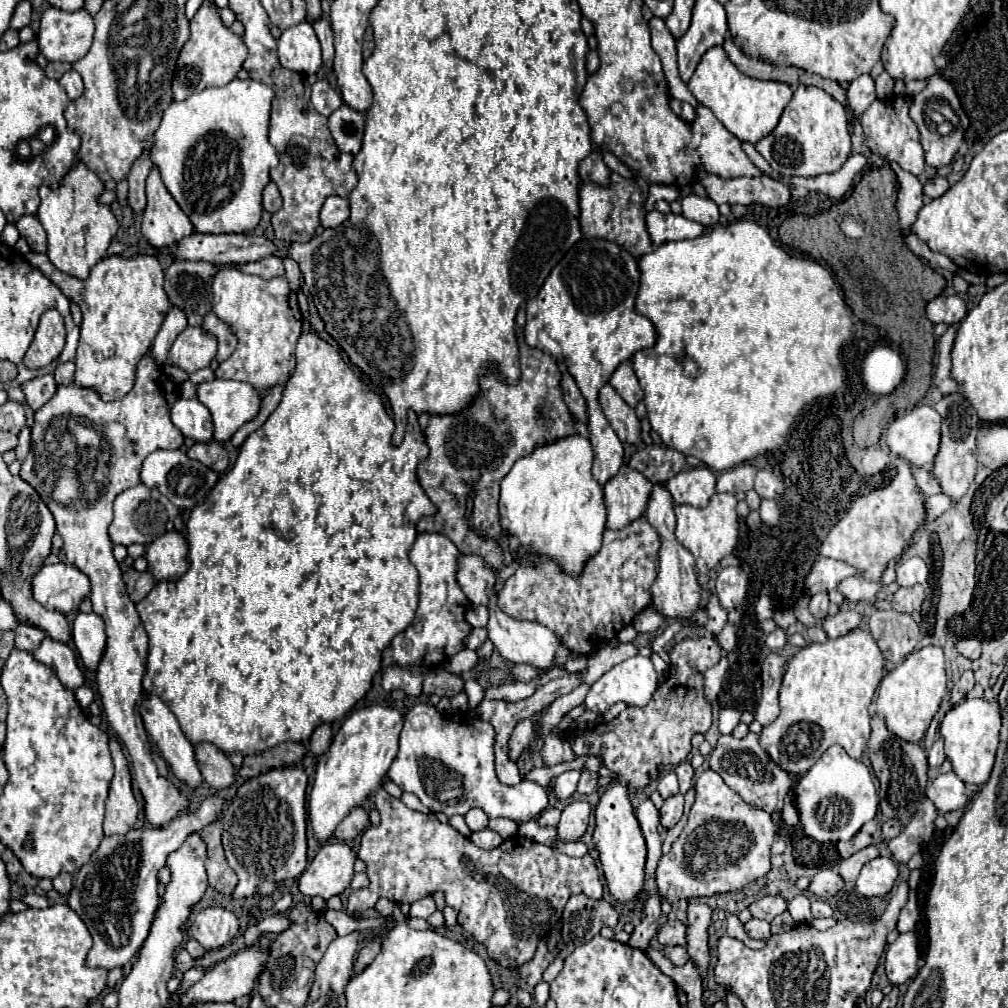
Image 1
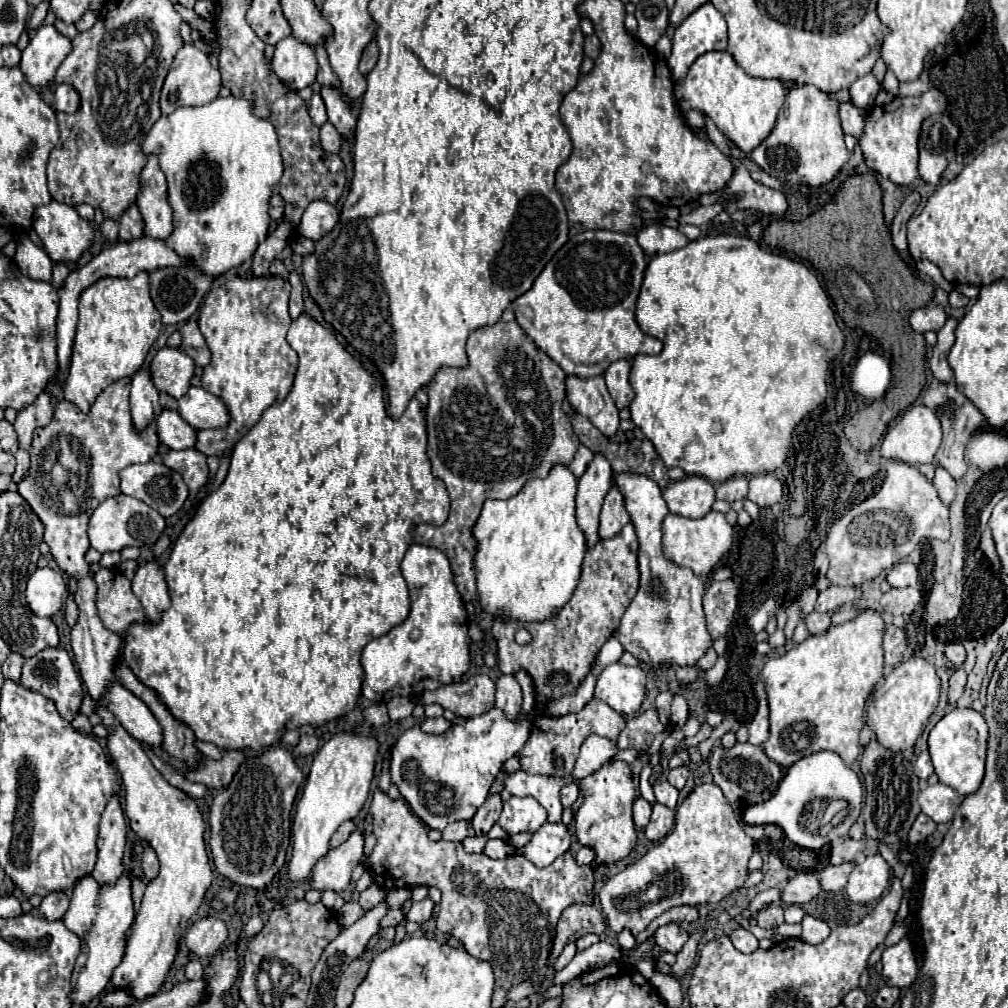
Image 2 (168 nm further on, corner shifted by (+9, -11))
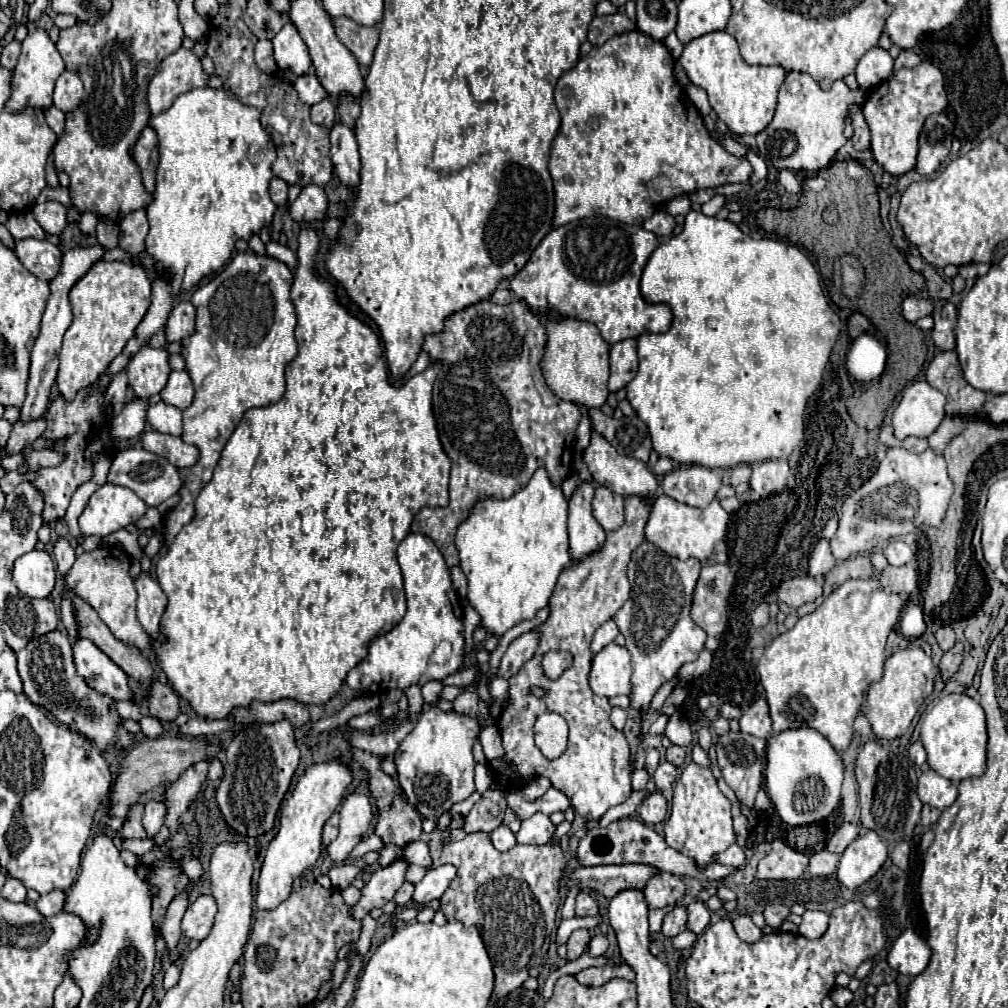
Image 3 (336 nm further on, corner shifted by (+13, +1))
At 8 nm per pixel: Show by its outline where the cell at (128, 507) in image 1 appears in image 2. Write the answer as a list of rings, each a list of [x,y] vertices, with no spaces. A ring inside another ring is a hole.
[[[118,494],[114,498],[106,498],[90,516],[90,526],[88,526],[88,536],[90,536],[90,546],[96,548],[98,552],[120,552],[128,546],[154,546],[156,540],[164,534],[166,530],[166,520],[152,510],[148,504],[144,504],[138,498]]]

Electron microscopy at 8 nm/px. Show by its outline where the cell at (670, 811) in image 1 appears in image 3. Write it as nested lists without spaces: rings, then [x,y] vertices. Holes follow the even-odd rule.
[[[652,792],[642,804],[640,804],[640,818],[644,824],[654,826],[666,820],[668,814],[668,802],[660,792]]]

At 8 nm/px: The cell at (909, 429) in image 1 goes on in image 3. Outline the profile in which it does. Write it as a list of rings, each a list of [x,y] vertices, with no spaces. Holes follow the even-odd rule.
[[[926,380],[912,382],[894,410],[892,426],[896,438],[906,436],[930,436],[944,420],[946,396],[932,388]]]

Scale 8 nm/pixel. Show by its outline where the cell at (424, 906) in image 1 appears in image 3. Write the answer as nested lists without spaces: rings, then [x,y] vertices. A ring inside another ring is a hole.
[[[442,864],[436,866],[432,870],[428,870],[428,874],[422,878],[422,882],[416,884],[414,890],[414,902],[416,904],[428,904],[430,900],[436,900],[444,894],[444,890],[448,888],[448,884],[454,880],[456,876],[456,868],[452,864]]]

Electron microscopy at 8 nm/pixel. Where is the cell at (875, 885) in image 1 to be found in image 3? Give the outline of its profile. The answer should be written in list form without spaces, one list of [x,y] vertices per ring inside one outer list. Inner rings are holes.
[[[874,830],[858,836],[840,856],[838,862],[838,882],[846,888],[858,888],[868,882],[886,860],[886,844]]]

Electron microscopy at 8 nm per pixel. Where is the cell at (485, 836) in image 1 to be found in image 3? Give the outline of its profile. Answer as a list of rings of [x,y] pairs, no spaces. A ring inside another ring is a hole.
[[[506,824],[498,826],[498,828],[490,834],[490,838],[492,838],[494,848],[500,850],[500,852],[506,852],[506,850],[510,850],[510,848],[516,844],[516,836],[510,832],[510,828],[508,828]]]

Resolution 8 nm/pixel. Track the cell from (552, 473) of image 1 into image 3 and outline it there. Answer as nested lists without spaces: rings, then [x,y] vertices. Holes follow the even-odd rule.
[[[538,468],[528,486],[518,490],[512,498],[486,498],[478,502],[468,520],[460,524],[456,532],[456,548],[460,554],[460,568],[468,578],[468,602],[480,614],[480,624],[488,634],[502,636],[518,622],[532,620],[540,608],[548,606],[554,584],[564,566],[570,562],[566,520],[568,502],[562,494],[562,488],[556,488],[550,482],[544,468]]]

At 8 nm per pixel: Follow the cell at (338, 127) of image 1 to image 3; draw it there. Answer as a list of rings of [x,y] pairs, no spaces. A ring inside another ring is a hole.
[[[324,98],[322,102],[312,106],[312,120],[314,120],[314,124],[332,128],[336,122],[336,106],[328,98]]]

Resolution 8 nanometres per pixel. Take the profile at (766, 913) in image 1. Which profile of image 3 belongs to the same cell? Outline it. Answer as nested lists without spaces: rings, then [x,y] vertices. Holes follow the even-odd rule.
[[[770,904],[766,910],[764,910],[764,918],[766,918],[766,924],[772,926],[772,928],[780,928],[782,922],[790,916],[790,908],[782,906],[782,904]]]

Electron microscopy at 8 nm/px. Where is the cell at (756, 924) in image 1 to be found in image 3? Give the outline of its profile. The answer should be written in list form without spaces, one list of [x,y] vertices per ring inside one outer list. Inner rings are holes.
[[[738,916],[734,920],[734,930],[740,936],[740,940],[750,942],[750,944],[754,944],[754,942],[758,942],[762,938],[762,930],[752,922],[750,916]]]

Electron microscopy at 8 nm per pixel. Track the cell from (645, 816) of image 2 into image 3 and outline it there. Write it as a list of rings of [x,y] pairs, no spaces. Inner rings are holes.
[[[644,766],[636,768],[634,774],[632,774],[632,790],[644,790],[646,784],[648,784],[648,780],[650,780],[648,770]]]

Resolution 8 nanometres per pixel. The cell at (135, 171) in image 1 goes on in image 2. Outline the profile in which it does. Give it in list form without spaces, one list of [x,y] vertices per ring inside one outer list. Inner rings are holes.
[[[130,204],[124,210],[124,214],[120,216],[120,240],[130,242],[130,240],[136,240],[136,238],[142,238],[144,236],[142,230],[144,230],[142,214],[140,214],[136,204]]]

